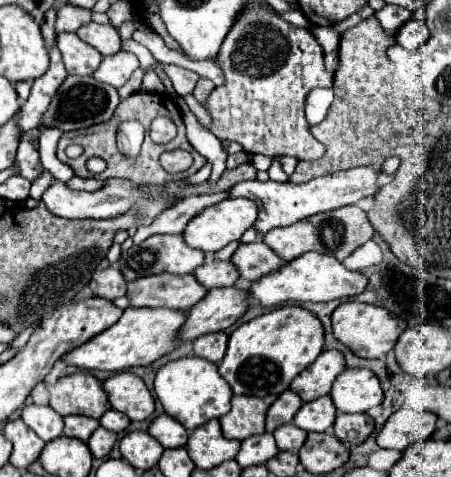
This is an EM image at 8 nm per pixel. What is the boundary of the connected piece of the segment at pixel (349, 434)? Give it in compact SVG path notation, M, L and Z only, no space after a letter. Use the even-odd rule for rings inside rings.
M338 414L334 432L344 446L362 444L374 430L374 420L368 414Z

